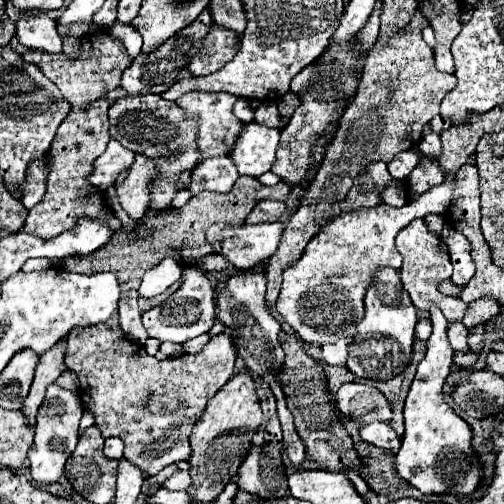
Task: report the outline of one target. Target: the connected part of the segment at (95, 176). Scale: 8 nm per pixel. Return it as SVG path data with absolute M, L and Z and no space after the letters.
M111 140L107 144L107 150L95 160L95 172L89 176L89 182L93 186L99 186L101 190L107 190L109 186L115 184L117 176L131 168L135 162L135 154L121 146L117 140Z

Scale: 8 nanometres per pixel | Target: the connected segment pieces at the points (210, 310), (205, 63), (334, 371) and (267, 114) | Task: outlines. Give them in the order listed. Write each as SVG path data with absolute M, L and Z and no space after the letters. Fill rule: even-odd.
M187 268L183 270L183 284L167 298L167 306L155 306L143 314L143 326L151 338L157 338L161 342L185 344L187 340L211 330L211 326L215 324L215 306L215 282L209 280L203 270Z
M213 26L203 42L203 48L189 62L189 72L193 76L207 76L217 72L221 66L233 60L233 56L239 52L239 46L241 38L237 34L221 26Z
M323 366L325 370L325 376L327 376L327 382L329 382L329 392L331 392L331 400L333 400L333 394L335 390L345 384L345 382L351 382L351 372L345 368L345 366L339 366L339 368L331 368L331 366Z
M261 102L261 106L255 110L255 124L267 126L267 128L275 128L275 130L283 130L285 122L277 112L277 104L275 102Z

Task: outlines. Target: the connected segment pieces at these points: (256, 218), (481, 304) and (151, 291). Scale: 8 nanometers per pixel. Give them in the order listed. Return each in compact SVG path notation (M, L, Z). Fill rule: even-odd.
M267 200L267 202L261 202L259 206L255 206L253 210L251 210L251 214L247 216L247 220L245 222L271 222L271 220L279 220L279 218L283 218L287 214L287 206L285 206L285 202L271 202L271 200Z
M481 298L479 302L473 302L467 308L467 314L463 318L463 324L467 330L473 330L477 324L485 324L493 316L499 314L499 304L493 298Z
M165 258L159 266L151 268L145 276L143 282L139 286L139 298L149 300L159 296L161 292L165 292L171 284L175 284L181 278L181 266L173 260L173 258Z

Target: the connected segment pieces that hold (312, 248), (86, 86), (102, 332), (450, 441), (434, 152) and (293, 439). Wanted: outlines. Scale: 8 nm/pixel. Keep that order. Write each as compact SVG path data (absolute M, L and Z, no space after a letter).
M447 172L445 180L405 206L375 206L357 212L341 212L329 222L311 242L303 256L283 272L283 286L277 300L277 310L283 320L311 346L323 346L341 338L355 338L359 318L363 318L363 294L367 282L379 266L401 268L401 254L395 250L395 236L413 218L427 214L443 214L455 190L455 172Z
M105 32L85 34L81 38L81 54L77 60L69 60L65 54L51 56L51 54L45 54L39 50L27 50L23 54L23 60L39 66L39 70L53 84L59 86L59 90L61 90L63 98L69 102L69 106L77 108L77 110L85 110L87 106L91 106L91 102L107 96L111 90L119 88L121 74L131 64L131 60L127 58L125 46Z
M117 316L101 326L71 330L65 342L65 364L81 380L79 398L83 410L95 416L95 426L103 438L117 436L125 442L125 460L145 476L153 476L165 466L191 456L189 434L203 416L207 402L233 376L237 360L233 338L219 334L199 354L183 354L159 362L141 344L123 336Z
M431 308L431 322L433 332L427 340L427 354L419 362L415 380L405 400L405 434L401 438L401 448L395 456L395 468L403 480L407 480L423 494L471 496L481 486L483 462L471 448L471 426L461 416L457 416L443 398L443 386L453 366L453 350L447 342L449 326L439 308Z
M427 124L425 128L423 128L423 138L421 138L421 142L419 142L419 150L425 154L425 156L439 156L439 152L441 152L441 138L439 138L439 134L435 134L435 132L431 132L431 126Z
M271 380L269 386L271 386L271 390L273 390L275 398L277 398L277 414L279 414L281 428L283 428L283 448L285 448L285 454L289 456L291 464L293 464L295 468L299 468L301 462L305 460L305 446L303 446L299 434L295 432L293 416L291 416L287 404L285 404L285 394L283 394L281 386L279 386L275 380Z

